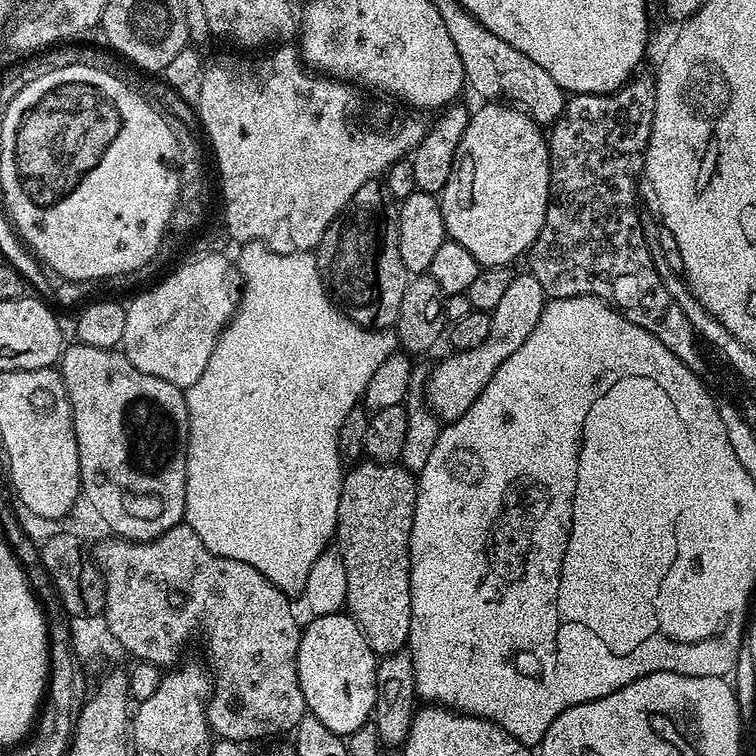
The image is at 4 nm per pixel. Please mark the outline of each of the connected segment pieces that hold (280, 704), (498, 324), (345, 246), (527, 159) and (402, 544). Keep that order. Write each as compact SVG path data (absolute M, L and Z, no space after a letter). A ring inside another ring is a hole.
M186 522L176 524L170 530L163 532L162 535L154 537L153 540L137 542L123 538L111 539L104 540L97 546L94 563L100 569L100 575L104 578L104 607L102 609L102 615L106 626L110 630L113 641L119 647L121 644L132 655L132 658L136 660L145 660L151 664L159 664L161 666L172 666L181 659L179 656L180 651L184 648L184 643L196 631L200 631L200 636L204 639L204 652L208 655L209 662L212 663L210 672L214 677L214 683L211 685L210 695L206 701L209 729L219 739L234 740L237 742L260 740L263 736L276 736L279 732L291 733L296 729L300 719L306 715L306 705L304 703L300 679L298 678L298 662L296 661L302 628L299 623L296 625L296 616L292 613L293 601L284 595L282 589L275 588L261 572L254 570L254 566L250 566L246 562L238 562L234 558L226 558L225 556L216 556L213 554L204 545L202 538L198 538L198 534L194 534L194 530Z
M530 274L517 275L510 282L510 287L506 294L498 302L498 306L492 313L490 322L490 334L486 334L486 339L478 346L453 351L453 356L448 356L432 373L428 376L428 396L427 403L430 405L430 411L437 420L441 422L451 422L462 418L470 406L486 390L486 382L494 378L494 370L526 342L530 336L530 330L538 324L538 318L542 314L546 297L542 286L538 286L538 278Z
M379 179L367 180L362 186L358 186L350 202L346 202L346 206L333 218L328 229L322 234L314 255L328 295L345 316L369 330L388 330L395 325L410 274L398 254L394 204Z
M504 102L481 104L484 105L473 111L464 125L456 161L452 163L452 178L442 193L444 230L451 239L466 246L480 265L508 266L513 263L511 260L527 253L544 225L550 190L548 142L541 125L527 111Z
M365 459L353 463L351 467L342 476L334 533L335 539L340 539L339 563L346 570L346 612L352 617L355 627L362 630L370 650L377 657L389 656L405 651L410 634L410 534L417 477L396 462L378 464Z

